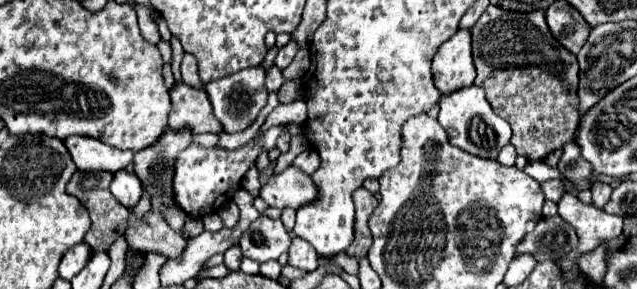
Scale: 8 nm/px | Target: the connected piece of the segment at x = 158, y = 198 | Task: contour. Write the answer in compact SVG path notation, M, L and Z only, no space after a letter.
M166 128L164 136L160 136L152 148L144 148L134 156L134 174L150 194L152 212L160 218L166 218L162 206L178 208L172 200L172 164L176 162L176 156L190 146L190 142L192 132L188 132L188 128L184 128L184 132L172 132L172 128Z

